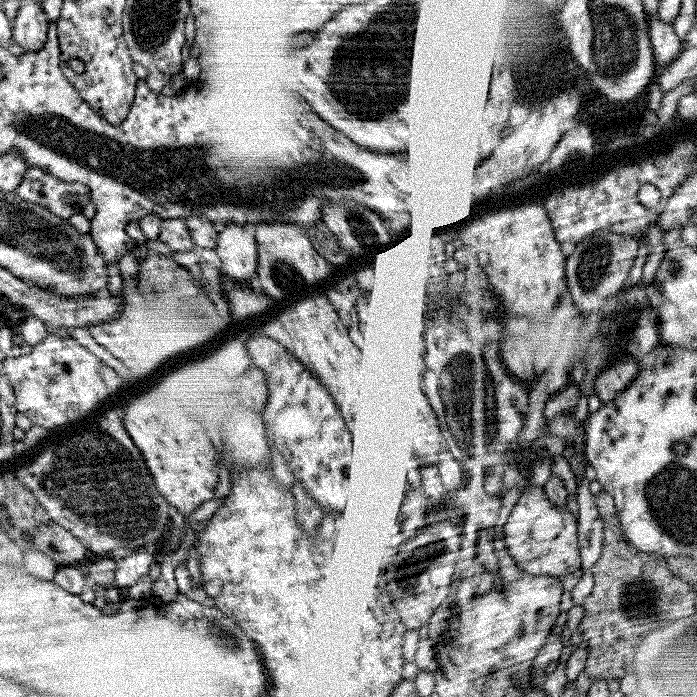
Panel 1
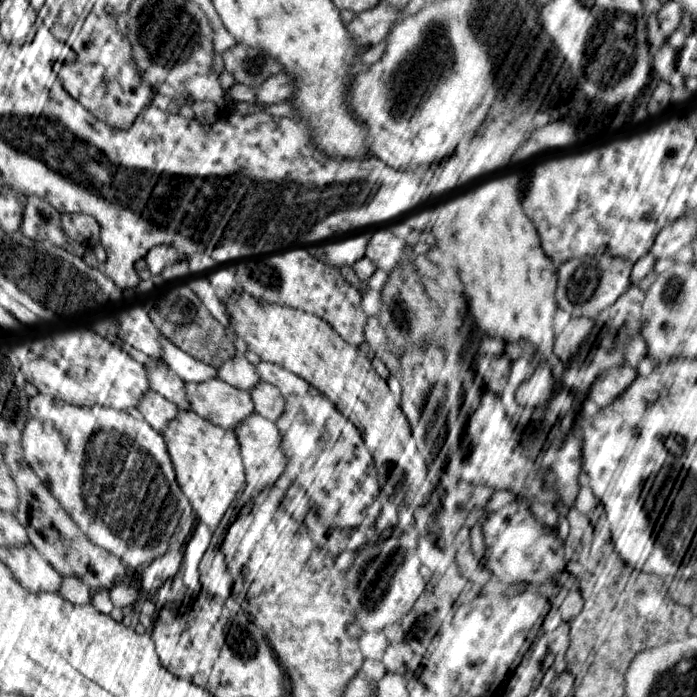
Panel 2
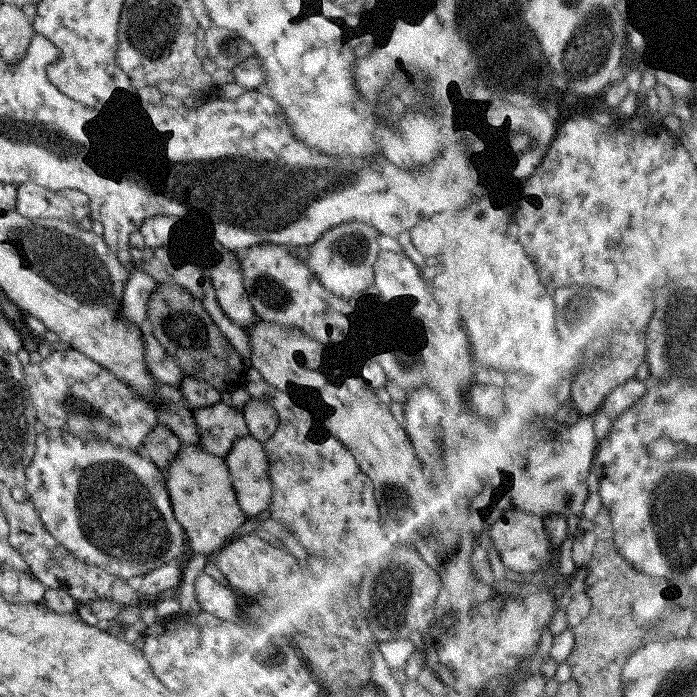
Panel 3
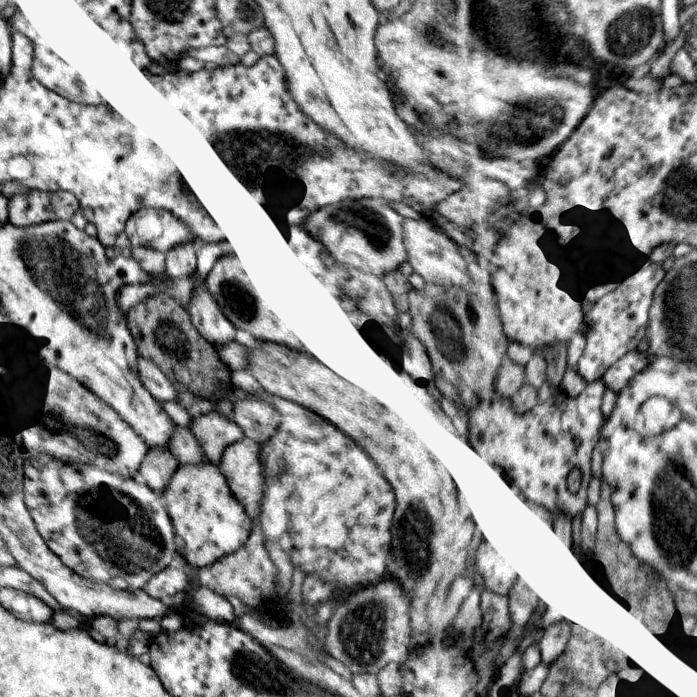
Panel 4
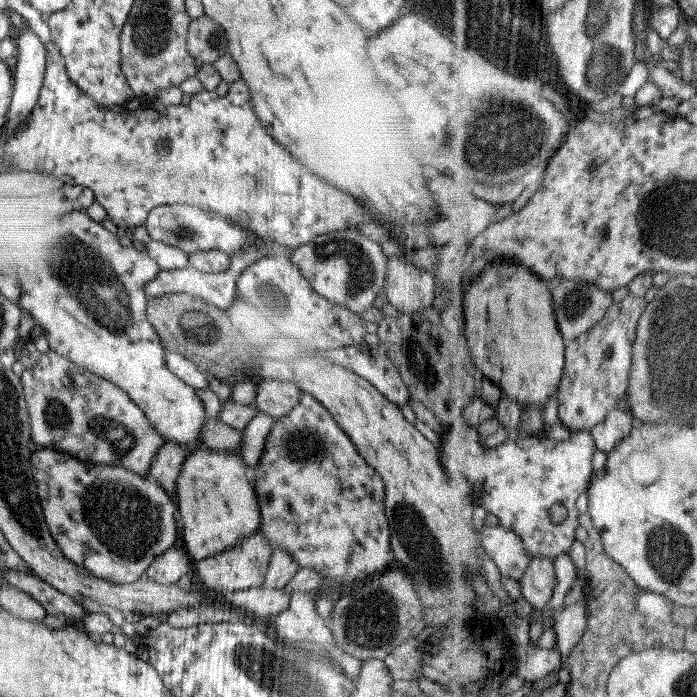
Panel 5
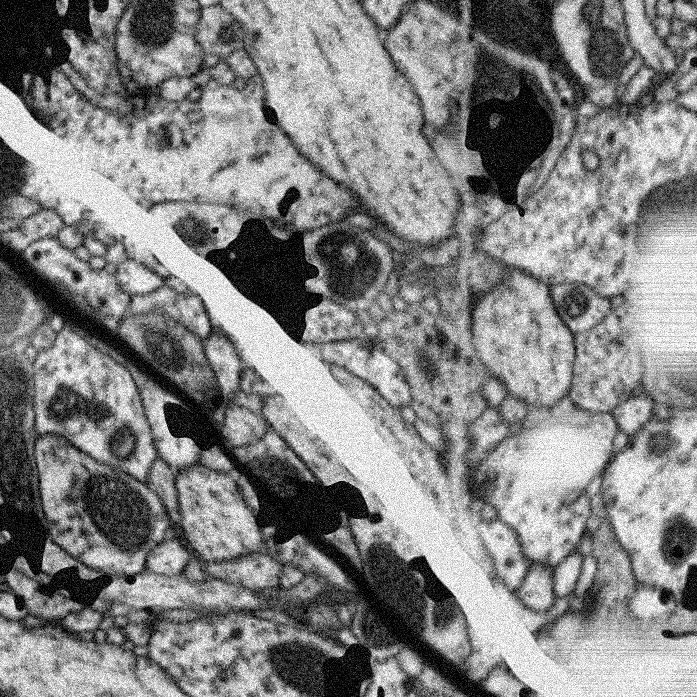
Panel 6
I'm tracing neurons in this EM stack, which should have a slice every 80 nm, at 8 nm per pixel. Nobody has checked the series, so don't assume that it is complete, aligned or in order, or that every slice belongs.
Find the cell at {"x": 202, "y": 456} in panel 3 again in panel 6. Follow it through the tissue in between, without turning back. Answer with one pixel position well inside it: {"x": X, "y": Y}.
{"x": 216, "y": 527}

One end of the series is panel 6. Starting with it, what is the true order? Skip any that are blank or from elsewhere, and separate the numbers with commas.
6, 5, 4, 3, 2, 1

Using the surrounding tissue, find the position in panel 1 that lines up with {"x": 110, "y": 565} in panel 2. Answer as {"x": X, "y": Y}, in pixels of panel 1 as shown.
{"x": 72, "y": 546}

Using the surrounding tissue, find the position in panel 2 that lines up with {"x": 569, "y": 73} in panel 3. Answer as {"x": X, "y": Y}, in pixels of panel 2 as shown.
{"x": 594, "y": 87}

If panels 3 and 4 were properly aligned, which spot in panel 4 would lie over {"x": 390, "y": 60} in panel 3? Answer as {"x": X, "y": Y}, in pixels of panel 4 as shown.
{"x": 400, "y": 49}

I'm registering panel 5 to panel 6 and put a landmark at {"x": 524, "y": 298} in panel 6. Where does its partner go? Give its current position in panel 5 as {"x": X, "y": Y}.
{"x": 517, "y": 301}

